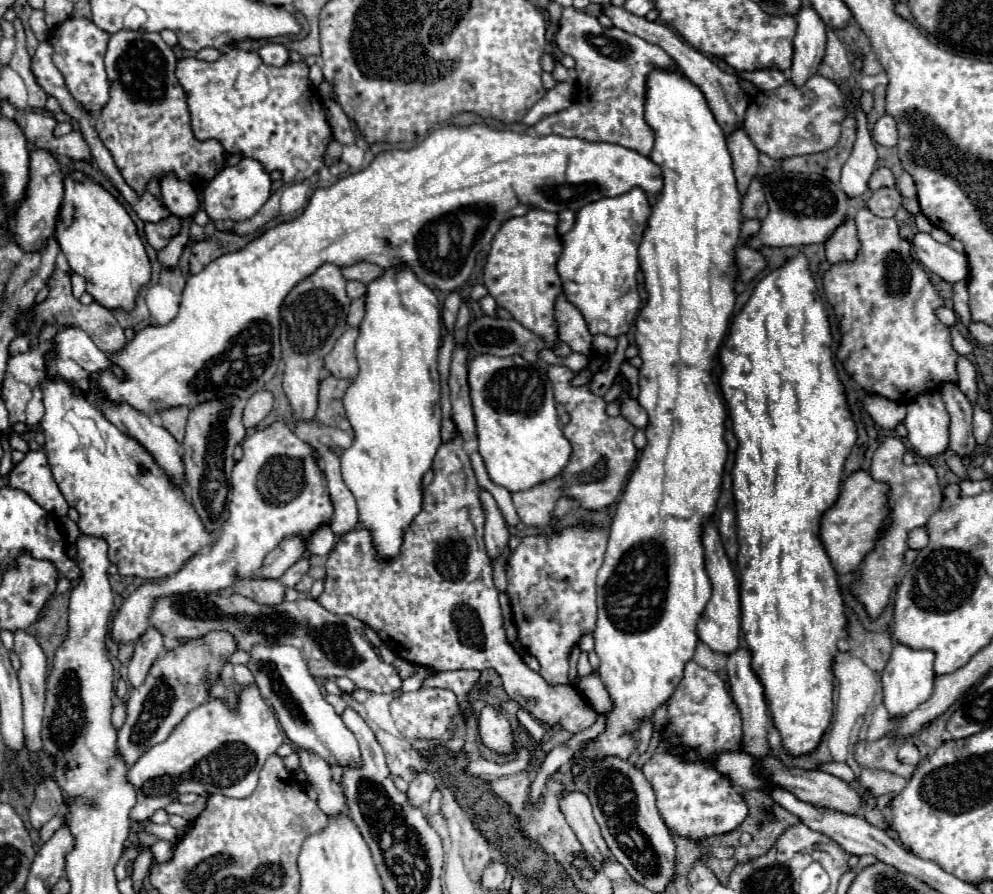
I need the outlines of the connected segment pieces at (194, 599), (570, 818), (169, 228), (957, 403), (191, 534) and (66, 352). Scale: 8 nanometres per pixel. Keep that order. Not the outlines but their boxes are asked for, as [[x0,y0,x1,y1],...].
[[148,593,402,693],[558,791,610,863],[144,217,180,251],[940,381,976,457],[40,373,216,581],[54,327,126,379]]

